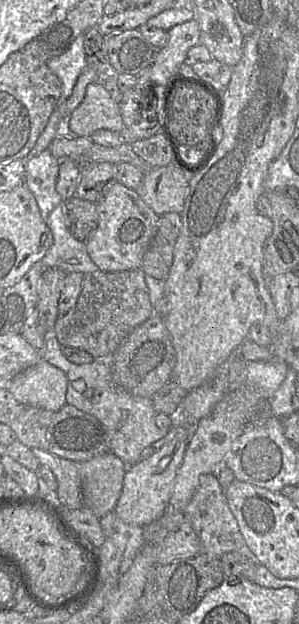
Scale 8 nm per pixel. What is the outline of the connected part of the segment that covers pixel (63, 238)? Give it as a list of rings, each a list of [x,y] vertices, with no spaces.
[[[62,203],[53,209],[46,224],[53,234],[53,244],[41,259],[44,268],[55,267],[66,273],[83,274],[100,270],[89,256],[86,242],[75,238],[67,228]]]

